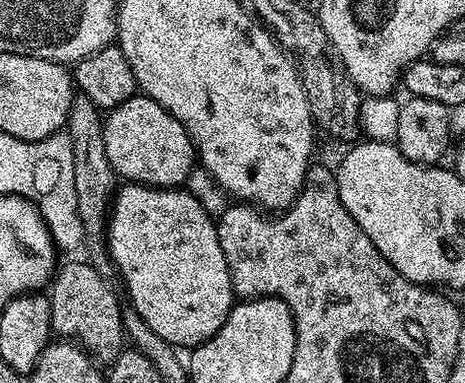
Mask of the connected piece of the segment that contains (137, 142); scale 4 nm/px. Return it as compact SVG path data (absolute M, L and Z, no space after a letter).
M143 94L131 96L116 108L111 109L103 117L104 141L106 142L106 158L110 158L110 166L116 171L121 181L134 184L147 184L150 188L179 188L188 179L193 168L197 167L196 147L192 145L188 131L158 102Z

